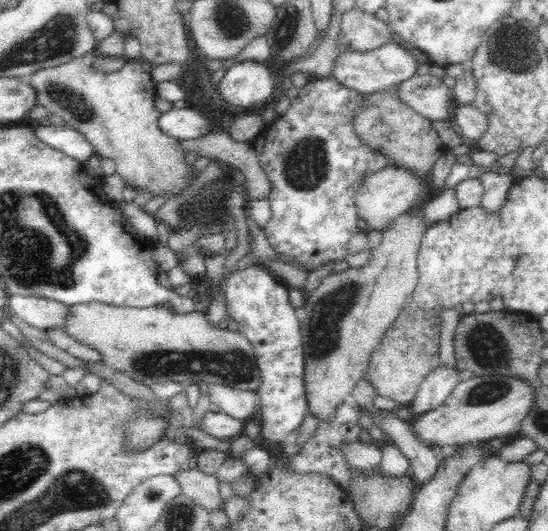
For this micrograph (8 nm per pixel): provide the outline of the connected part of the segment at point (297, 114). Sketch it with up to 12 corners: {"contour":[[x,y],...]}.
{"contour":[[312,78],[253,146],[263,232],[307,267],[340,262],[366,176],[389,165],[362,95]]}

